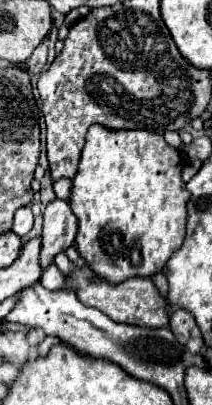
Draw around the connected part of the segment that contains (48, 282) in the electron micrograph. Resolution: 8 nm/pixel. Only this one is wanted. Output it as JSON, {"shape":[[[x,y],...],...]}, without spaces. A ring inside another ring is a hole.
{"shape":[[[52,264],[52,268],[48,268],[48,272],[44,272],[40,278],[40,284],[46,290],[60,290],[62,282],[64,282],[64,274],[56,268],[56,264]]]}

